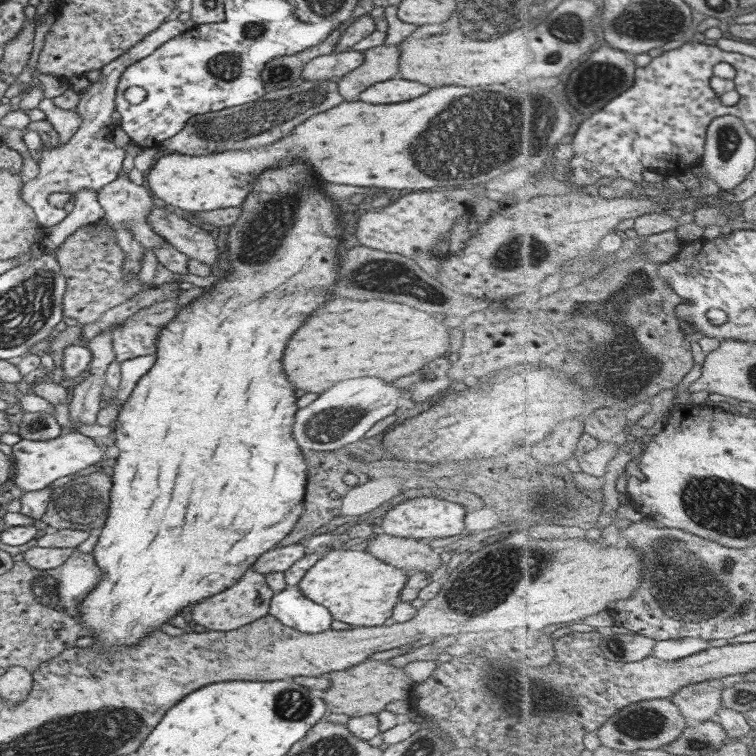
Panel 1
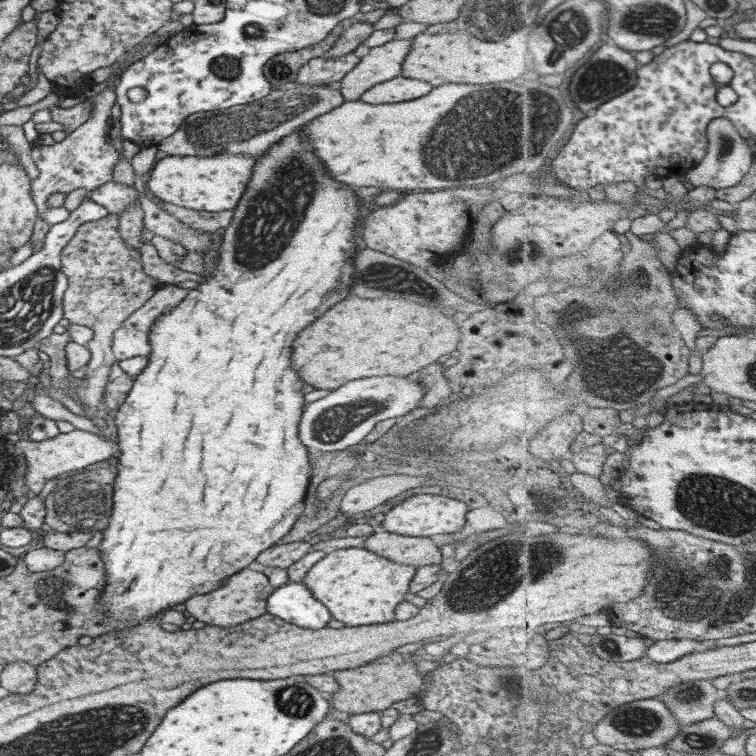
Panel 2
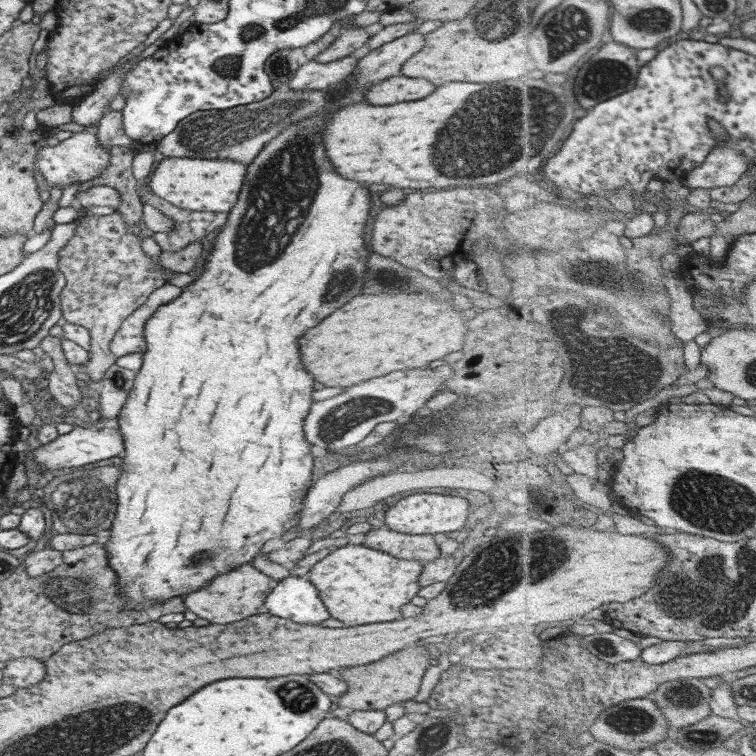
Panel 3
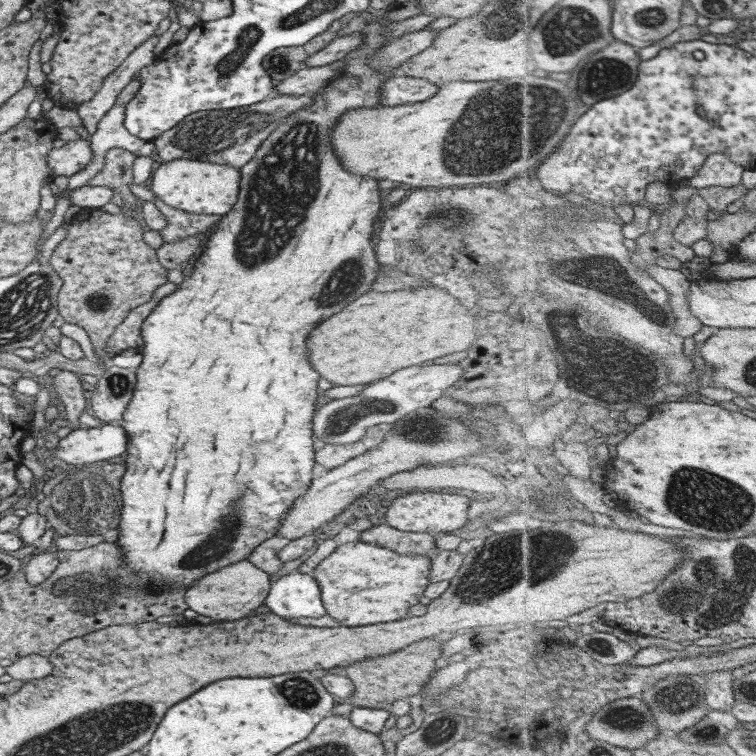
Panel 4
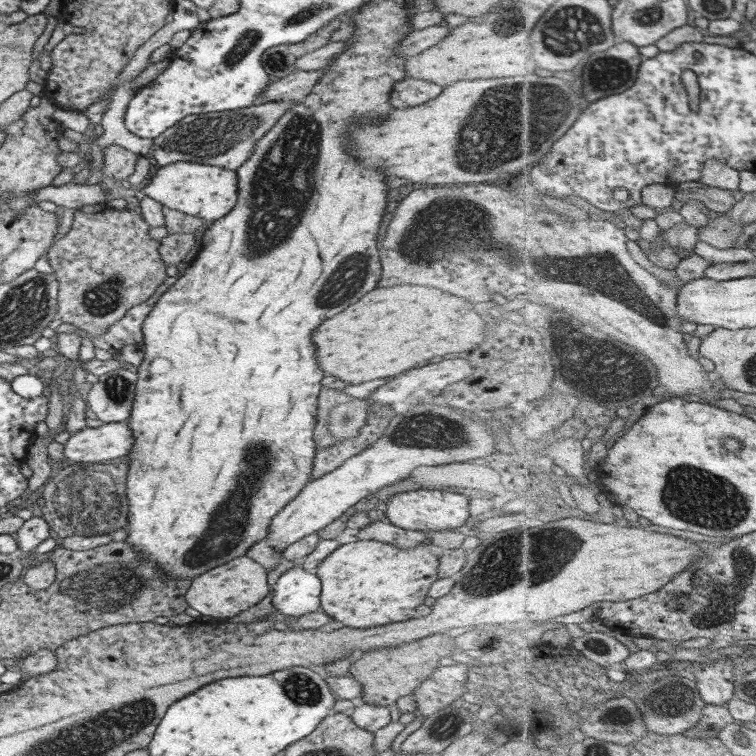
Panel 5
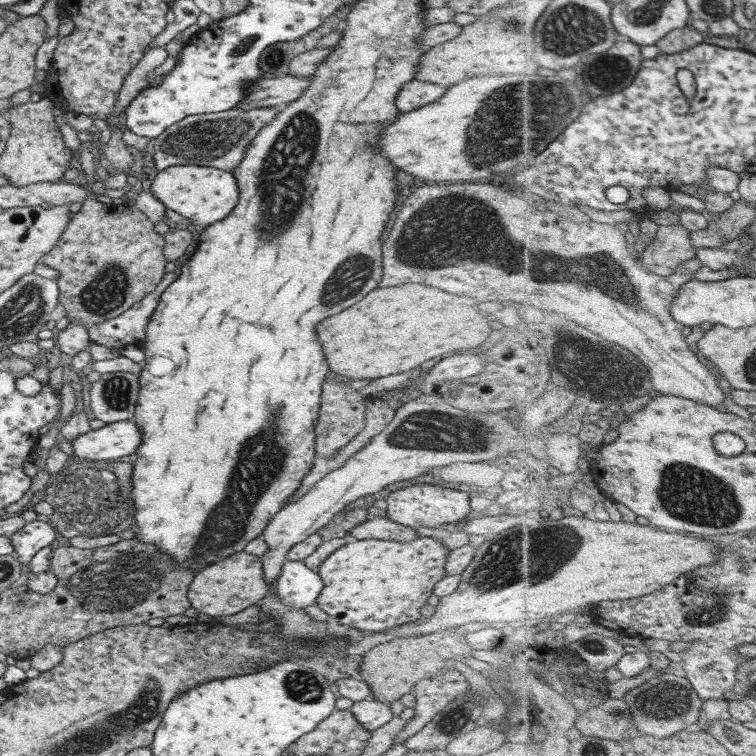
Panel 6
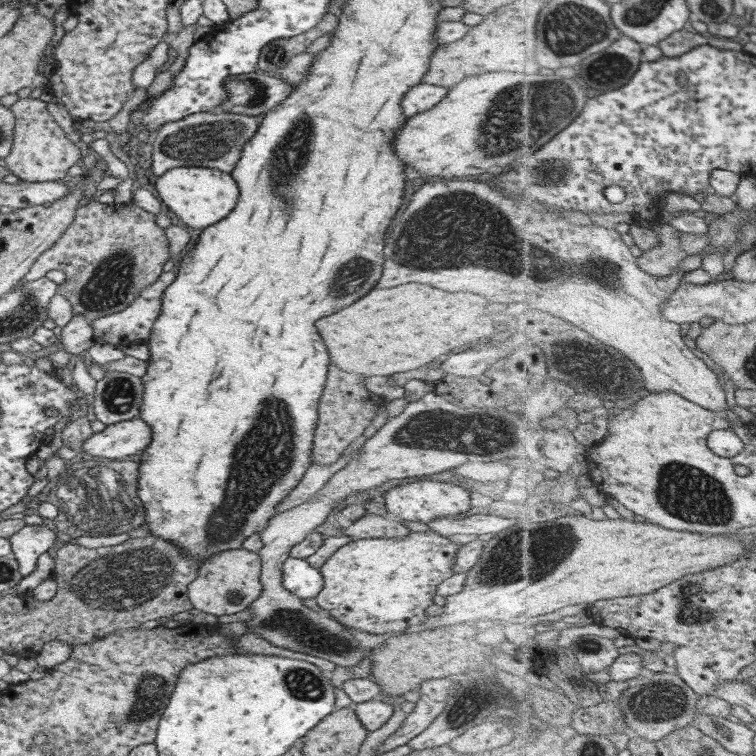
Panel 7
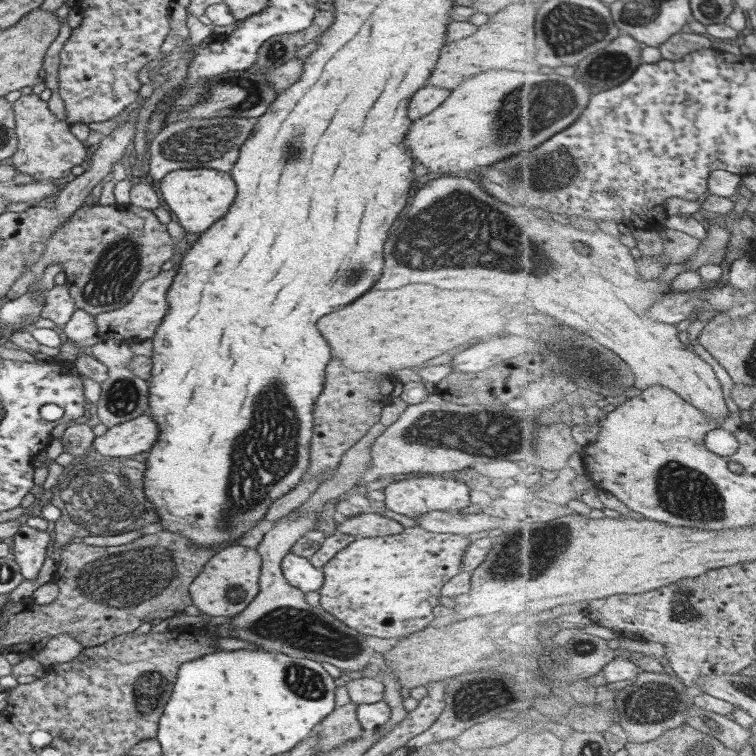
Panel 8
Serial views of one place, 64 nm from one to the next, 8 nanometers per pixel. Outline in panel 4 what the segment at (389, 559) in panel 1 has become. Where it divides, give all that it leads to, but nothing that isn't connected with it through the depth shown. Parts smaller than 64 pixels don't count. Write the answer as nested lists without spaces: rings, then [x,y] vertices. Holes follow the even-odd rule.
[[[388,524],[372,525],[371,528],[360,533],[360,541],[388,547],[400,555],[428,555],[428,557],[430,557],[429,550],[436,546],[433,534],[430,532],[408,532],[392,528]]]

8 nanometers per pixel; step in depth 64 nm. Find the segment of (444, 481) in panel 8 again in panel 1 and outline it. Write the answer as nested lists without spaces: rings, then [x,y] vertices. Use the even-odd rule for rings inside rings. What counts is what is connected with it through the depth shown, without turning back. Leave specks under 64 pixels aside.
[[[431,496],[417,497],[391,507],[383,516],[380,530],[390,536],[427,539],[448,538],[460,534],[465,523],[466,507]]]

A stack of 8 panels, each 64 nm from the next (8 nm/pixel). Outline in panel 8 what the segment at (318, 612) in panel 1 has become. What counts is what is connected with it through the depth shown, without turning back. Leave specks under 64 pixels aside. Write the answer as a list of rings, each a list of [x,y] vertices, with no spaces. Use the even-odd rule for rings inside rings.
[[[288,551],[282,559],[281,570],[286,581],[305,594],[310,591],[319,591],[325,577],[323,570],[315,568],[309,559]]]

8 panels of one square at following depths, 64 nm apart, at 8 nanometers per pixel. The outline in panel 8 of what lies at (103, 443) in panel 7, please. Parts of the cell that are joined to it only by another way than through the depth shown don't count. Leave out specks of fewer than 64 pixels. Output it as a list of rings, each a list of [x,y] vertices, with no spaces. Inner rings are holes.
[[[144,414],[108,428],[105,434],[96,436],[92,447],[103,457],[125,458],[148,452],[156,440],[158,423],[152,419],[152,415]]]

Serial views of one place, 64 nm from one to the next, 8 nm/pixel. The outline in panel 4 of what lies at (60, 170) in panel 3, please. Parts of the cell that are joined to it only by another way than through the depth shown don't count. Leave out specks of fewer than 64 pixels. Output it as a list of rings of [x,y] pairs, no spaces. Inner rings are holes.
[[[79,138],[74,142],[65,142],[62,148],[53,148],[49,153],[47,166],[53,171],[52,177],[76,175],[78,172],[86,169],[86,166],[92,161],[89,140]]]

